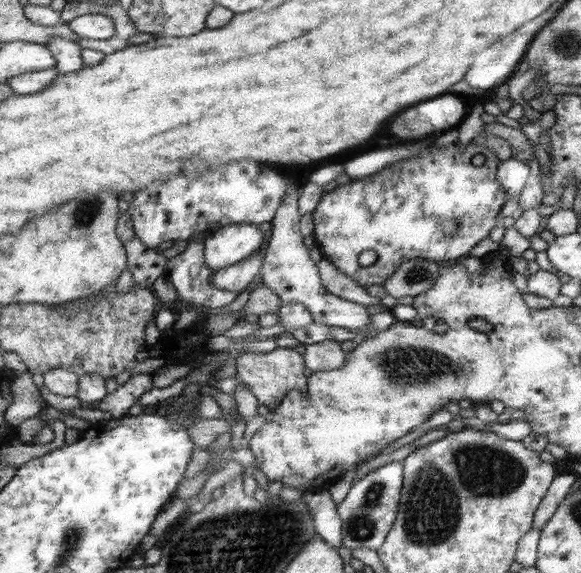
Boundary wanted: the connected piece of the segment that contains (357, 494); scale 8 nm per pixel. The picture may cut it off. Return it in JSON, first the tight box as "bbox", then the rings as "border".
{"bbox":[335,461,403,550],"border":[[[392,461],[368,472],[355,483],[341,502],[335,504],[340,521],[341,544],[349,549],[369,548],[378,550],[386,540],[387,532],[394,524],[399,494],[402,492],[403,465]]]}

